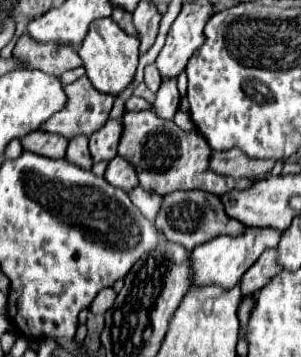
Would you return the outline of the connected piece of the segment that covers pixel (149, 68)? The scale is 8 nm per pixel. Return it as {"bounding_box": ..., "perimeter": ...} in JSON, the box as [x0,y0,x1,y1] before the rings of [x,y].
{"bounding_box":[143,64,161,92],"perimeter":[[[147,64],[147,66],[145,66],[145,78],[143,78],[143,82],[147,84],[147,88],[149,88],[151,92],[157,92],[157,90],[159,90],[161,78],[159,78],[159,72],[157,72],[155,64]]]}

